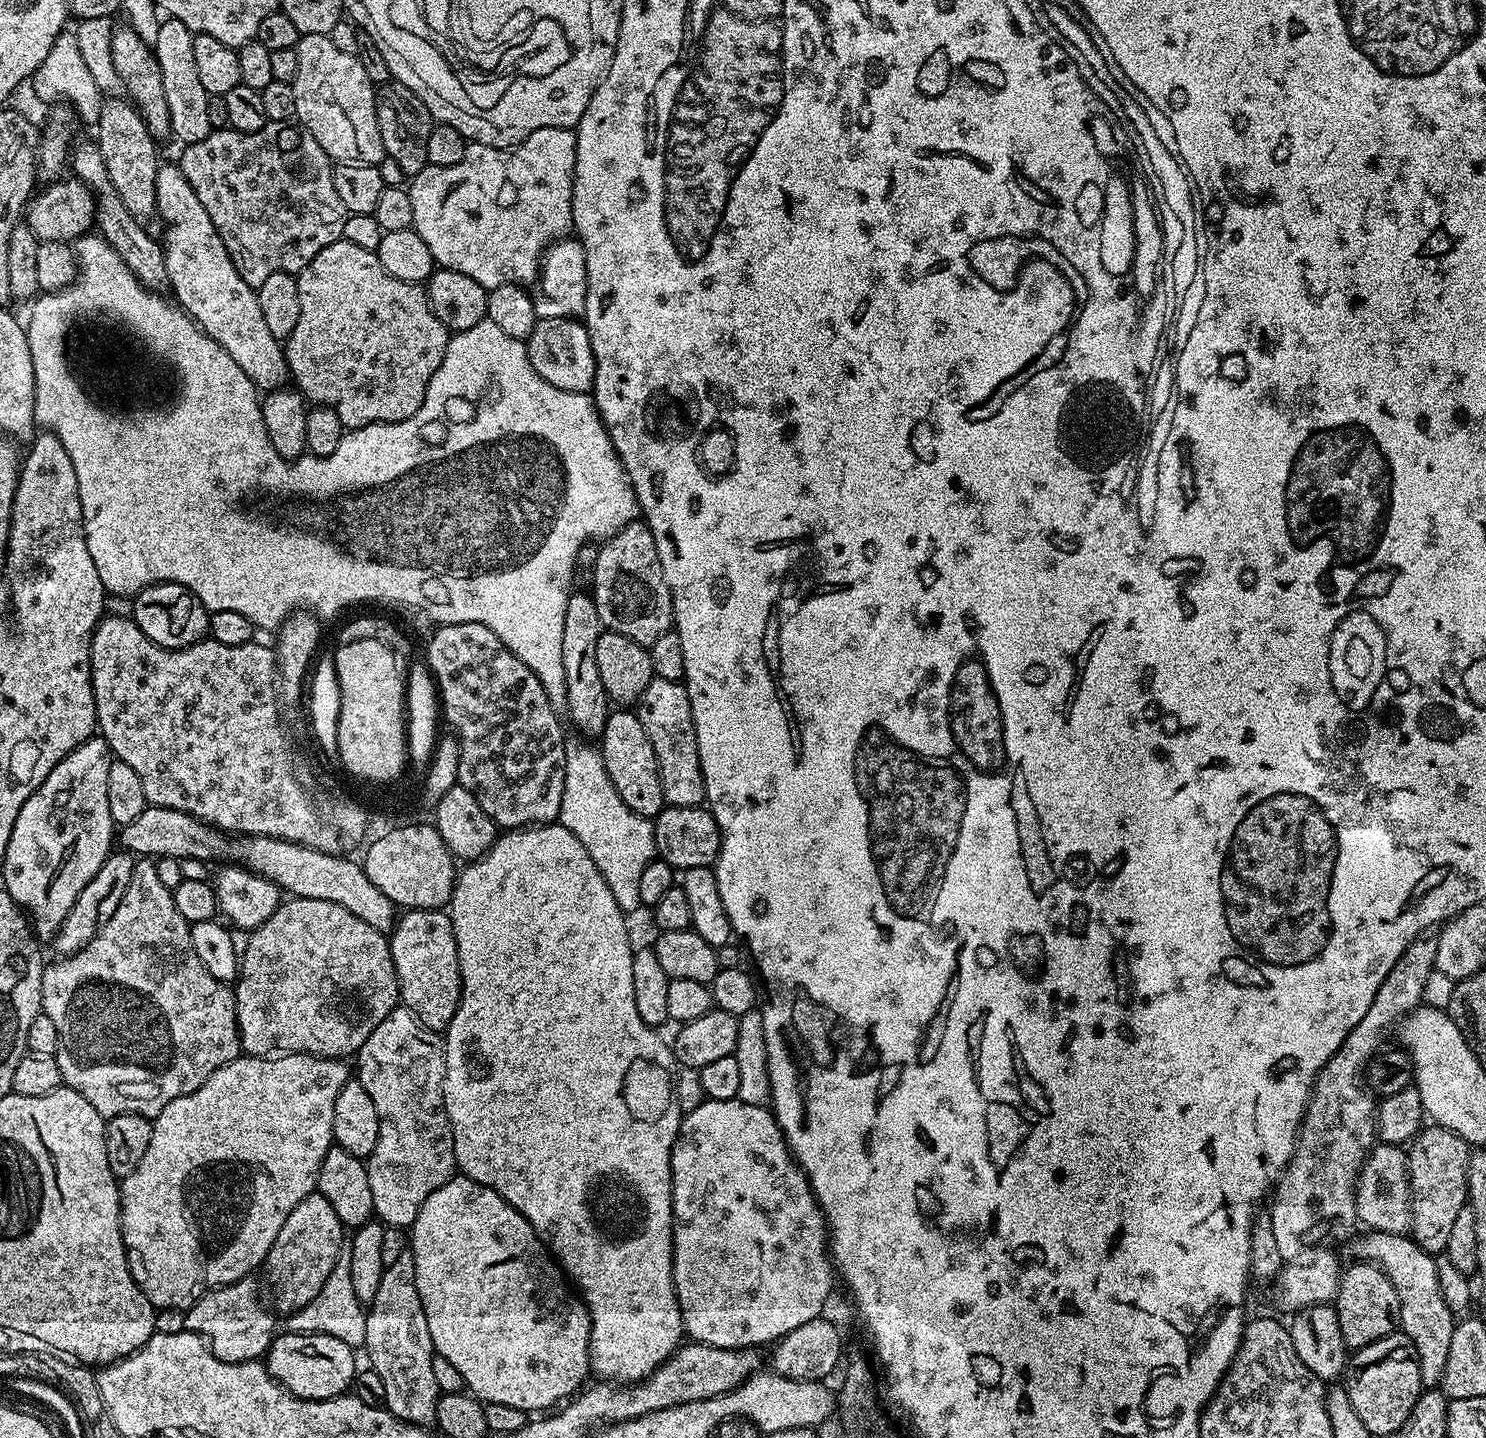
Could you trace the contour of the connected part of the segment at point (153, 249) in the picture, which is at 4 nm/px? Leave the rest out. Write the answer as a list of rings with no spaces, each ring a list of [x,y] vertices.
[[[90,140],[80,146],[78,144],[71,151],[70,168],[74,170],[73,175],[83,181],[96,198],[94,224],[99,235],[103,236],[115,253],[126,262],[127,268],[138,277],[144,287],[153,290],[165,289],[169,283],[163,245],[157,239],[154,241],[144,230],[145,225],[136,221],[124,206],[124,202],[108,176],[108,170],[97,145]]]

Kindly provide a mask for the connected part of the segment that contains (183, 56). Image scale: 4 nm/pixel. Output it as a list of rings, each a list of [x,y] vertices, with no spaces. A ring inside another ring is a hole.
[[[171,18],[160,21],[158,38],[154,45],[158,70],[162,74],[162,90],[166,90],[166,106],[170,106],[172,136],[187,146],[200,142],[214,131],[210,122],[208,95],[198,78],[198,65],[194,63],[194,34],[182,22]]]

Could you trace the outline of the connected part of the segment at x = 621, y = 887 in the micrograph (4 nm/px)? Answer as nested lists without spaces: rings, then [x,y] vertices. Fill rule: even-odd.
[[[568,744],[558,823],[586,846],[586,854],[594,858],[594,866],[598,866],[602,878],[606,878],[606,886],[610,886],[610,894],[614,894],[614,902],[618,902],[620,911],[631,914],[635,908],[639,909],[638,882],[642,879],[642,870],[658,856],[653,821],[634,814],[634,810],[618,798],[618,790],[614,790],[614,782],[610,782],[606,774],[599,747]]]

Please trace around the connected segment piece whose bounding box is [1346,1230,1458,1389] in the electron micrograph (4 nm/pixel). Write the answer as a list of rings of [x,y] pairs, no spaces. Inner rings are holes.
[[[1371,1230],[1363,1234],[1365,1236],[1357,1235],[1347,1241],[1346,1247],[1352,1255],[1351,1259],[1374,1264],[1390,1278],[1398,1294],[1402,1331],[1414,1342],[1414,1350],[1418,1350],[1421,1385],[1425,1389],[1439,1388],[1442,1374],[1446,1370],[1446,1358],[1450,1355],[1450,1338],[1454,1338],[1458,1320],[1450,1306],[1446,1306],[1446,1298],[1442,1296],[1438,1284],[1437,1257],[1427,1252],[1408,1234],[1396,1235]]]

